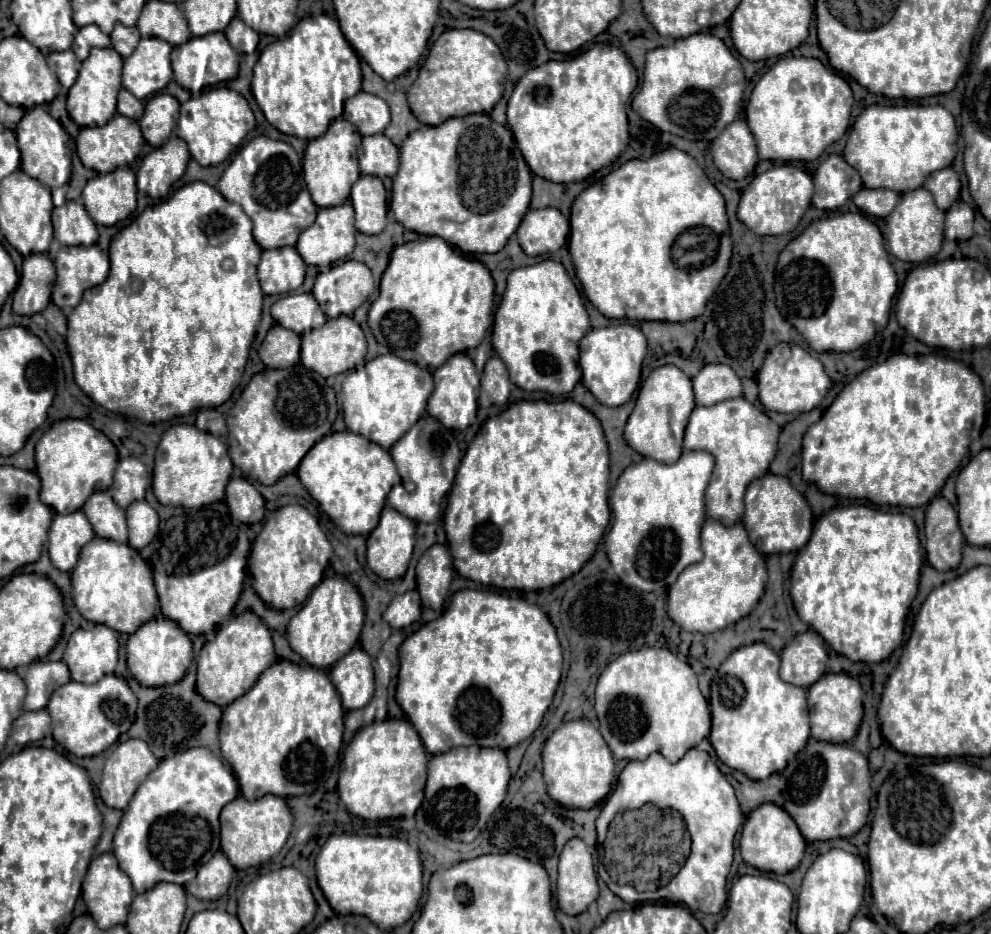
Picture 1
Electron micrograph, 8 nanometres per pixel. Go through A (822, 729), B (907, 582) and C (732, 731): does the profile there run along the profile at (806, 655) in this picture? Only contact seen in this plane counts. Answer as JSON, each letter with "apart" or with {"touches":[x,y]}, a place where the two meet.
{"A":{"touches":[817,679]},"B":{"touches":[820,636]},"C":{"touches":[787,681]}}

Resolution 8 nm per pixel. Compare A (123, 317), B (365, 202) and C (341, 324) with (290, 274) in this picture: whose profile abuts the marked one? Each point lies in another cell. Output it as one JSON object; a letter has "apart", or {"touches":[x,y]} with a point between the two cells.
{"A":{"touches":[257,275]},"B":"apart","C":"apart"}

